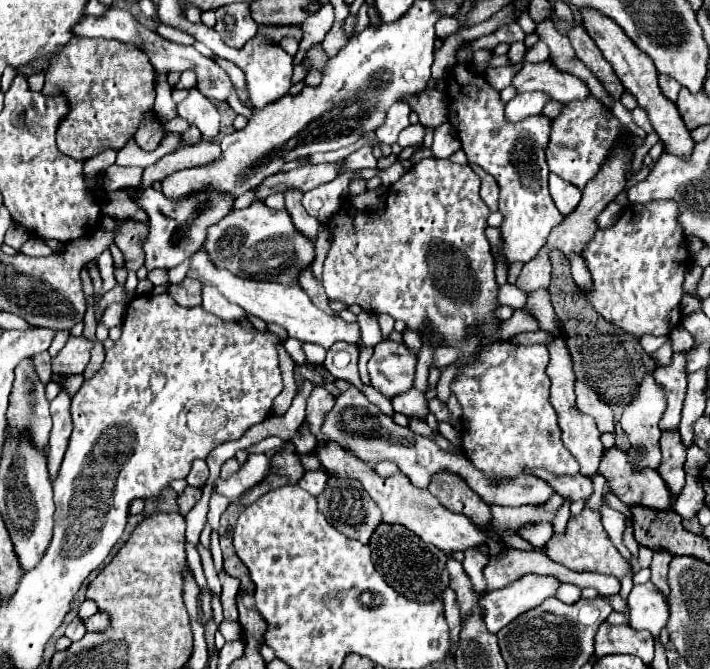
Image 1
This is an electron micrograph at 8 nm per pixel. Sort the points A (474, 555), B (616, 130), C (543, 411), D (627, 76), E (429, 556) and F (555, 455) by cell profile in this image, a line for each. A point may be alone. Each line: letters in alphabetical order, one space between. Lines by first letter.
A
B
C F
D
E

